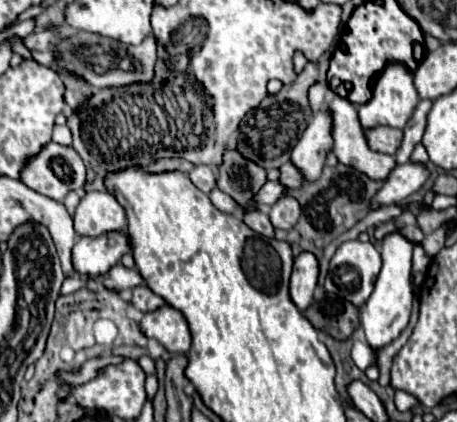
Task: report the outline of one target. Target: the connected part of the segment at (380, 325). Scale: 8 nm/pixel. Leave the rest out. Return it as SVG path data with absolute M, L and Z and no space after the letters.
M392 231L382 239L380 253L384 259L382 271L378 275L378 281L374 285L370 299L362 307L362 327L366 331L366 341L372 349L384 347L400 335L400 331L408 325L412 299L414 299L412 275L410 275L412 273L412 243L400 231Z

